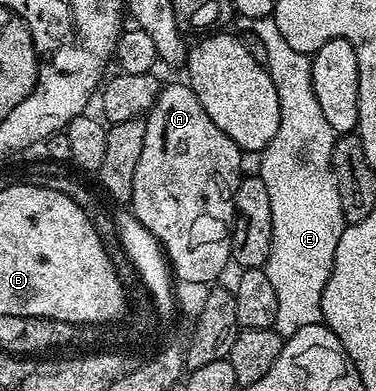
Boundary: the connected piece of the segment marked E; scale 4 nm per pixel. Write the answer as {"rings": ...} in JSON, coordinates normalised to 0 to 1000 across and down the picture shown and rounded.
{"rings":[[[723,43],[670,51],[668,77],[689,84],[699,118],[710,125],[710,156],[699,166],[715,184],[731,217],[731,238],[742,238],[742,340],[721,350],[702,386],[691,389],[694,437],[689,455],[710,473],[710,504],[721,504],[721,647],[699,691],[731,739],[731,760],[742,770],[742,790],[731,801],[726,836],[750,862],[795,852],[816,831],[856,824],[854,762],[859,739],[880,708],[880,688],[891,668],[891,627],[902,627],[902,606],[920,586],[912,535],[902,524],[902,473],[891,463],[891,442],[880,425],[880,381],[891,340],[880,320],[870,320],[870,299],[859,299],[859,279],[848,279],[848,258],[838,251],[838,228],[827,217],[830,148],[803,123],[763,115],[753,105],[753,84],[731,64]]]}

